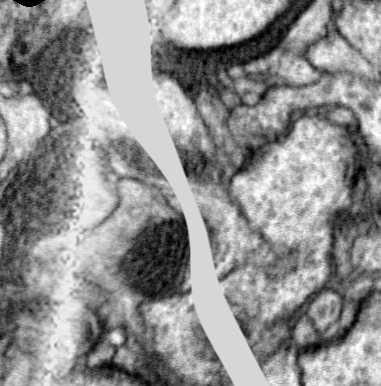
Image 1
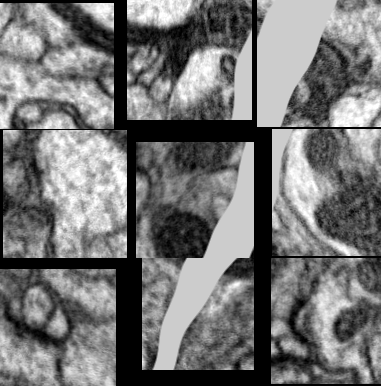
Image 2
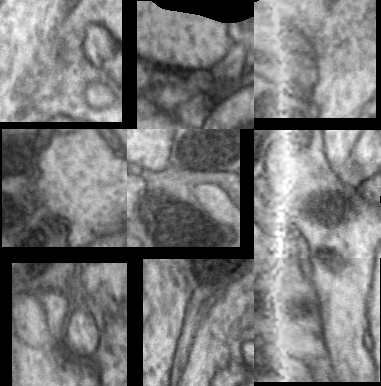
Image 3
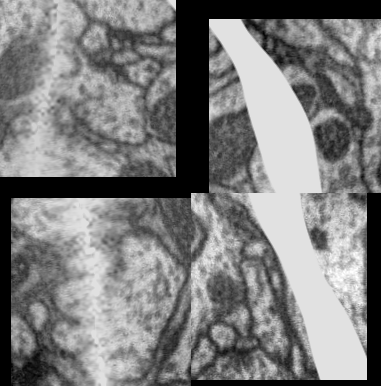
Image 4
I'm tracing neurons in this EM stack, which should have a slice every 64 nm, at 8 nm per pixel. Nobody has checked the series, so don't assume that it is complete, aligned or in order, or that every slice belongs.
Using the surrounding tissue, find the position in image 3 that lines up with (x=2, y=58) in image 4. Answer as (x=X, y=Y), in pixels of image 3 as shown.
(x=33, y=61)

